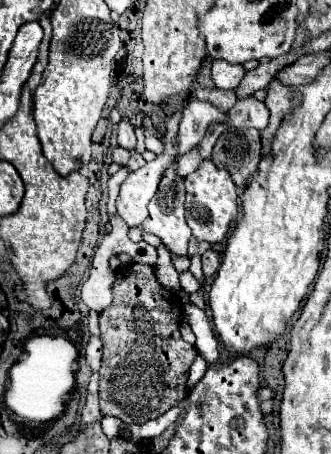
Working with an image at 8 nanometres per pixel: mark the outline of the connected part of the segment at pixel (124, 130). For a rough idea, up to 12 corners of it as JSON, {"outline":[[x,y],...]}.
{"outline":[[126,117],[118,123],[120,147],[134,149],[134,127]]}

